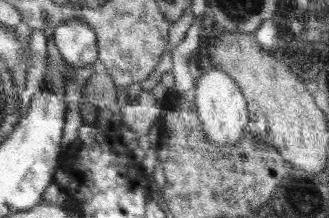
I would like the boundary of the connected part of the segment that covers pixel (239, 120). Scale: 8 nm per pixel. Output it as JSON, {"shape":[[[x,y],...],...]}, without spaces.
{"shape":[[[213,68],[202,74],[195,86],[195,105],[202,120],[202,129],[206,129],[207,137],[213,144],[235,145],[243,137],[243,129],[247,125],[246,96],[240,86],[226,71]]]}

